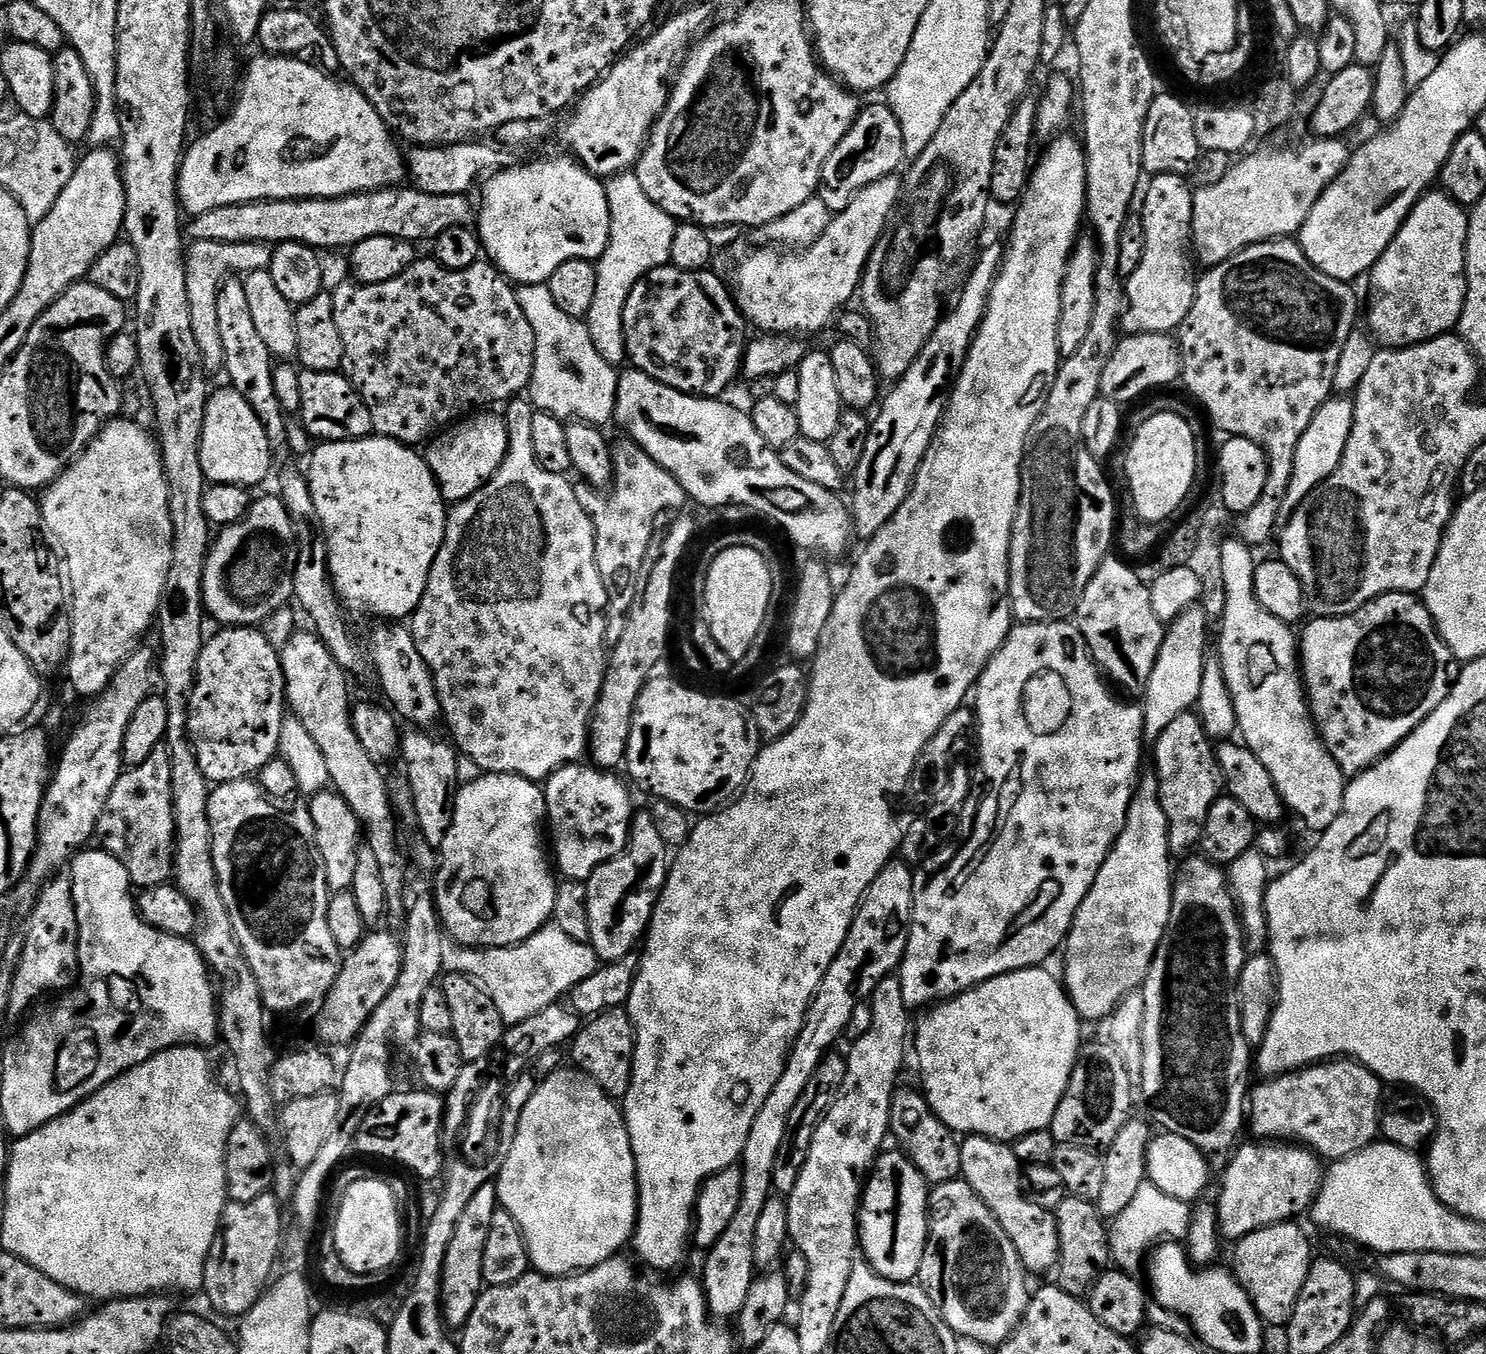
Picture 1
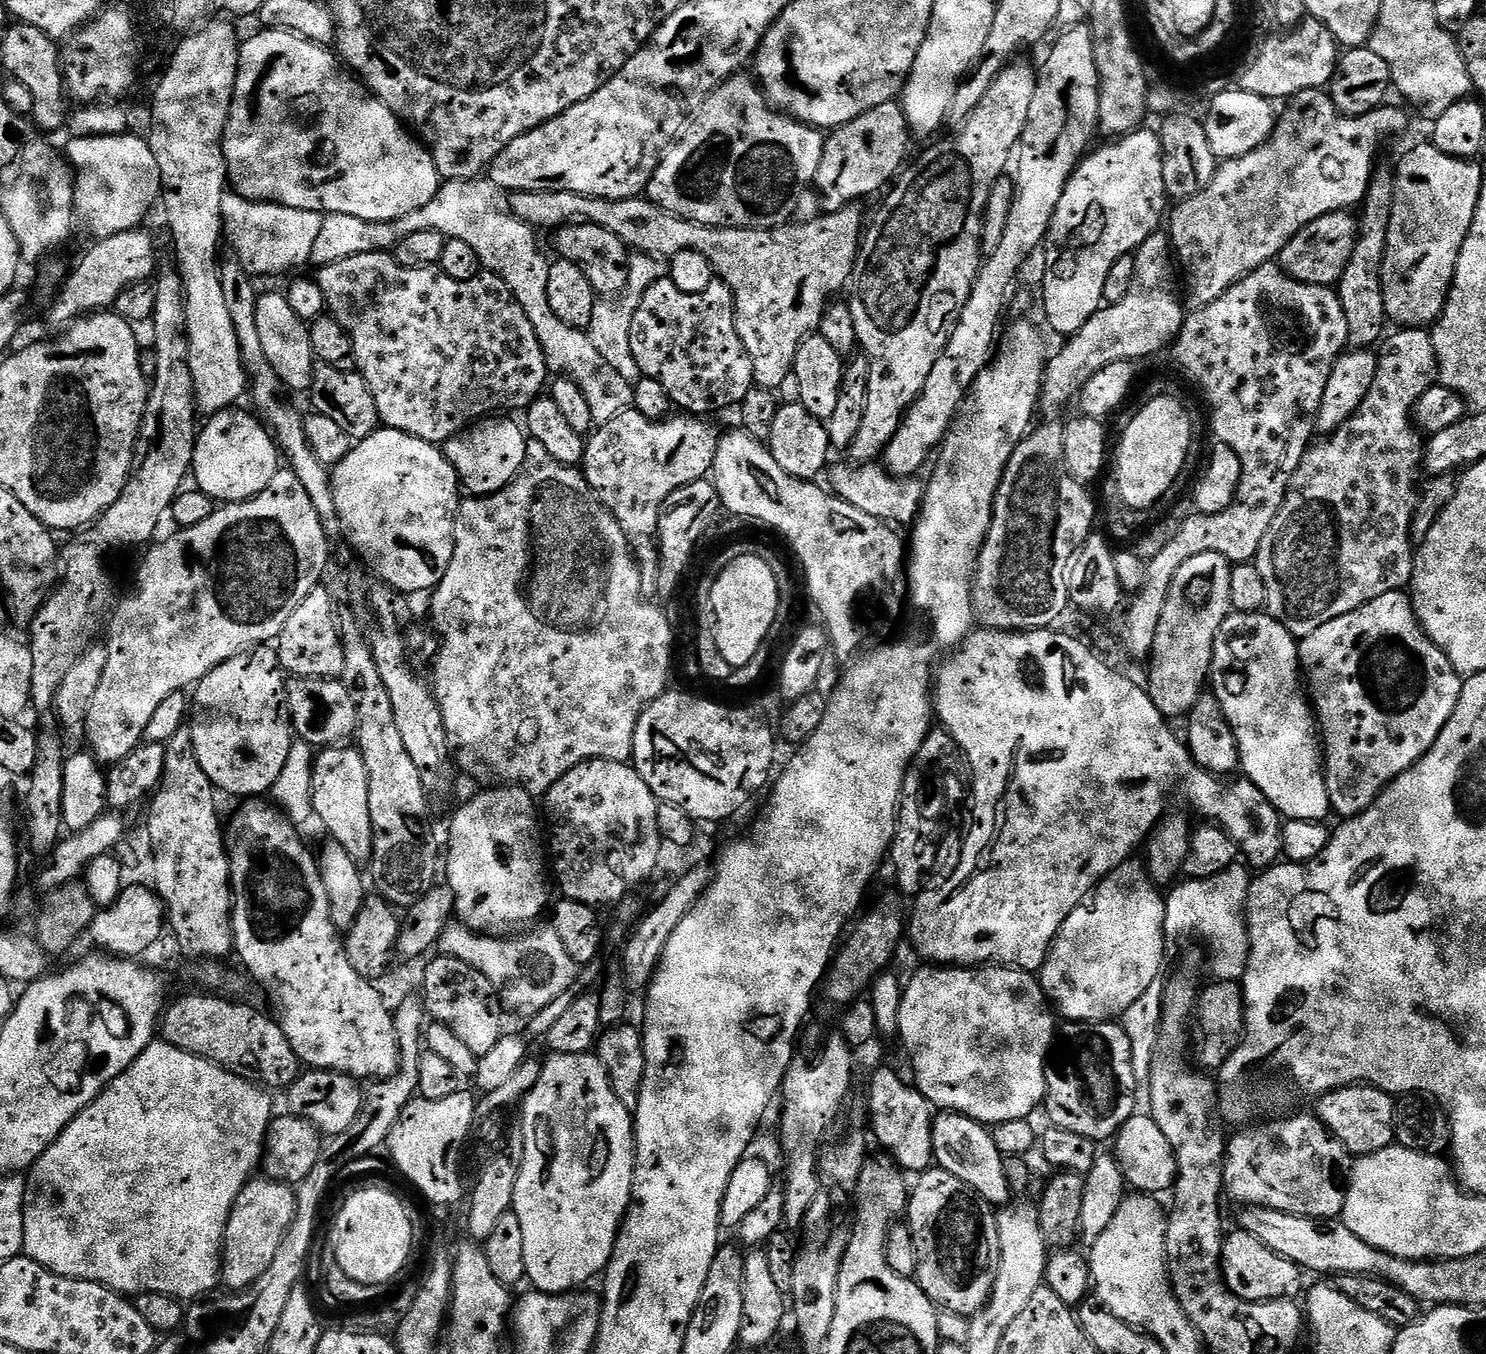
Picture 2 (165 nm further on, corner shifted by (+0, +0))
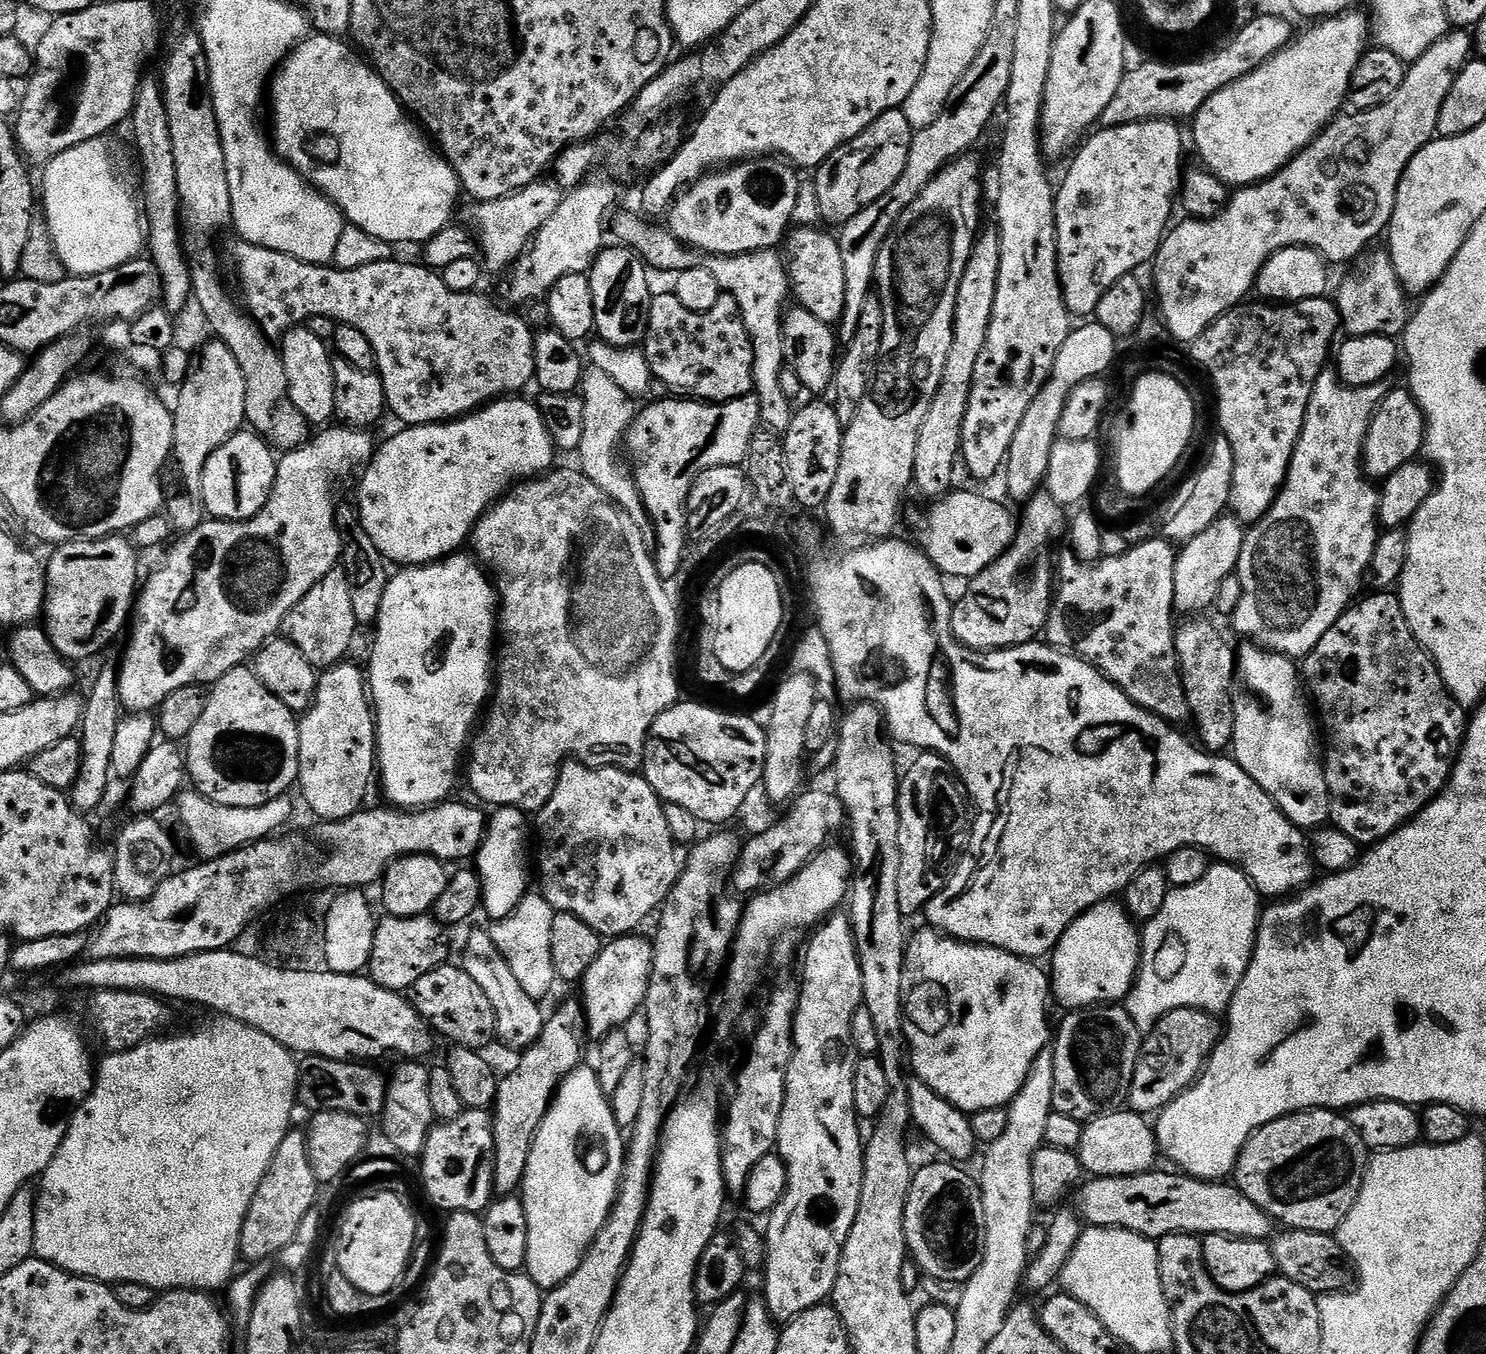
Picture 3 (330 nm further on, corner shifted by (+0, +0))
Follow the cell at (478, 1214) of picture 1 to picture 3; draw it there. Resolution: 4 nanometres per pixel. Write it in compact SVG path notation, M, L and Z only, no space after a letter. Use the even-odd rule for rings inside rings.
M579 999L568 1000L556 1013L544 1021L540 1037L519 1053L520 1061L509 1076L500 1076L500 1085L494 1105L494 1182L497 1197L511 1196L521 1191L526 1162L530 1158L530 1146L536 1137L542 1118L546 1118L552 1106L561 1080L581 1067L584 1056L584 1040L588 1036L588 1023L584 1006Z

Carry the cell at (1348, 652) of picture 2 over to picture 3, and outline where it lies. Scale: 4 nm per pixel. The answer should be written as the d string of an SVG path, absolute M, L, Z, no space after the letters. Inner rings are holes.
M1376 590L1373 593L1373 596L1366 597L1361 604L1353 603L1348 611L1342 613L1338 622L1334 622L1334 626L1330 626L1330 630L1326 630L1326 634L1322 634L1318 646L1314 646L1312 653L1303 657L1302 660L1302 680L1310 693L1311 703L1318 713L1318 720L1322 725L1322 736L1326 741L1326 751L1323 753L1322 759L1324 761L1324 777L1328 787L1330 824L1331 827L1342 830L1342 834L1354 838L1354 842L1358 842L1361 846L1371 846L1397 832L1401 826L1414 819L1437 794L1447 788L1448 780L1452 777L1452 771L1456 765L1456 759L1460 756L1460 747L1464 744L1464 736L1468 733L1470 719L1466 709L1457 702L1450 694L1448 687L1442 682L1442 674L1436 669L1433 660L1428 657L1428 651L1414 638L1404 617L1399 595L1388 590Z

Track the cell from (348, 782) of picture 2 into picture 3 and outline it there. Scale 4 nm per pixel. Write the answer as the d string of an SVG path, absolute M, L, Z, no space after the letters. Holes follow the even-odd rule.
M349 662L335 664L319 677L316 697L312 707L299 717L298 734L298 792L304 795L308 808L324 822L345 820L365 807L368 787L374 784L378 772L378 749L376 747L376 722L370 703L370 692L366 687L366 676Z

